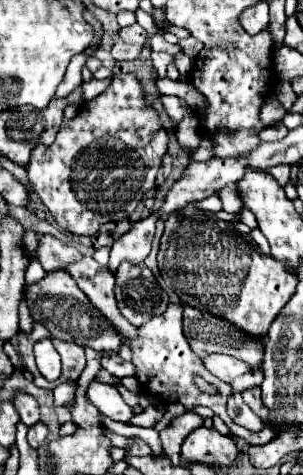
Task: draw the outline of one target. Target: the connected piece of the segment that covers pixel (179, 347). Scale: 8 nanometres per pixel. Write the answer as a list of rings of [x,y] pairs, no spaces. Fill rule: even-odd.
[[[169,304],[167,310],[155,318],[151,318],[147,324],[143,324],[139,328],[139,338],[133,340],[129,346],[133,350],[133,364],[135,364],[135,370],[137,370],[137,380],[141,382],[143,390],[147,390],[149,394],[157,396],[157,398],[163,398],[163,400],[179,400],[181,396],[189,396],[191,402],[181,402],[187,410],[191,410],[191,406],[207,406],[211,408],[217,416],[221,416],[221,420],[231,428],[233,434],[237,436],[243,436],[247,438],[249,444],[267,444],[273,436],[275,436],[275,430],[271,432],[247,432],[245,428],[237,426],[229,414],[227,414],[227,398],[231,396],[231,386],[227,382],[221,382],[219,378],[215,378],[213,374],[209,374],[203,364],[201,364],[201,358],[191,350],[187,338],[183,336],[183,330],[181,330],[181,316],[183,316],[183,306],[181,304]],[[193,374],[199,374],[203,376],[207,382],[215,384],[217,390],[221,392],[221,396],[209,396],[209,394],[203,394],[195,382],[193,382]]]

